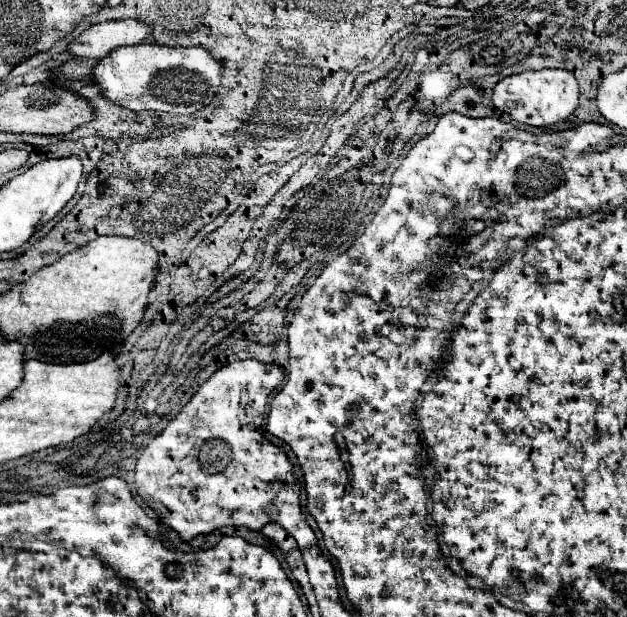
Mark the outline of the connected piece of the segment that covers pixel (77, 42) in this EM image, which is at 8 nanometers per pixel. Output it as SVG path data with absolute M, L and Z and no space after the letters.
M109 20L83 30L71 44L67 44L67 52L75 58L99 60L107 56L113 48L141 44L147 40L149 26L137 20Z

